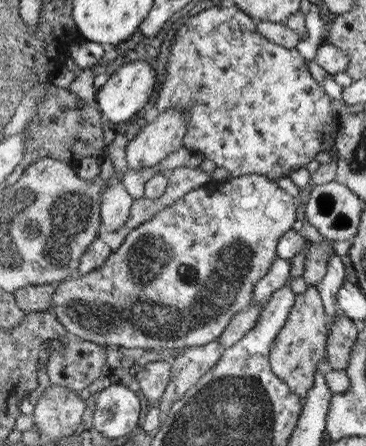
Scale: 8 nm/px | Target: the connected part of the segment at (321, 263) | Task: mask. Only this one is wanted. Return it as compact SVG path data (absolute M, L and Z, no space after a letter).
M321 239L319 243L311 243L309 247L305 247L305 273L303 279L307 285L317 285L325 273L327 273L327 263L333 255L337 255L333 251L333 241L329 239Z

